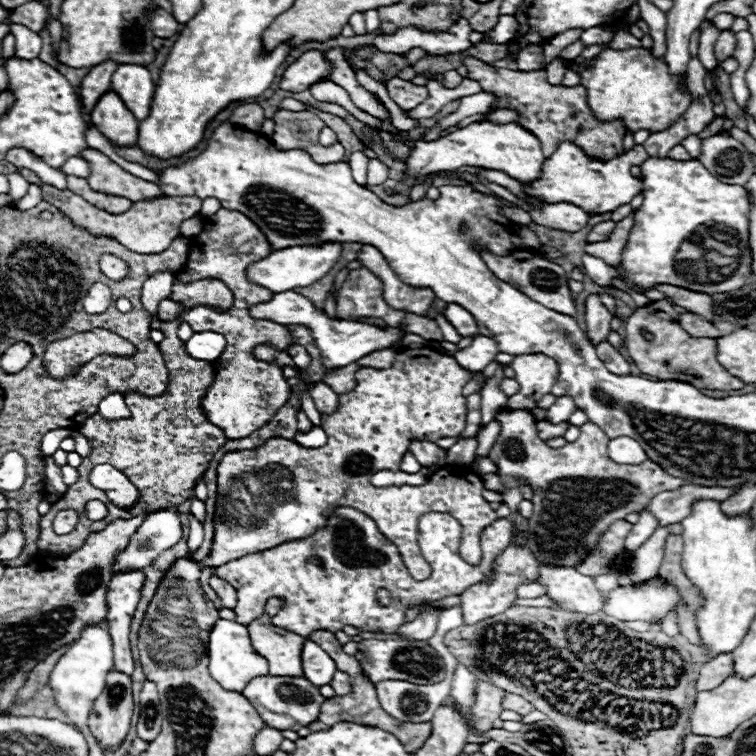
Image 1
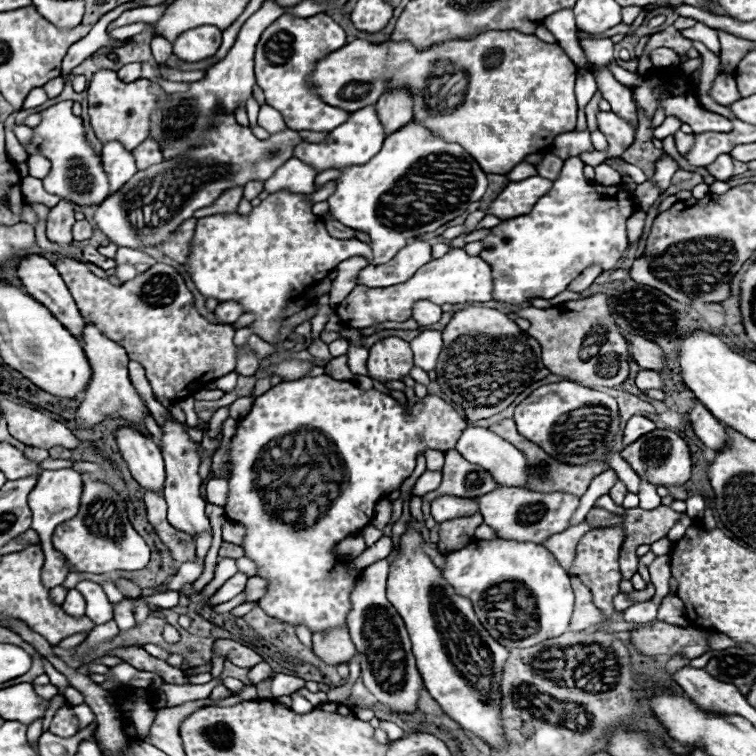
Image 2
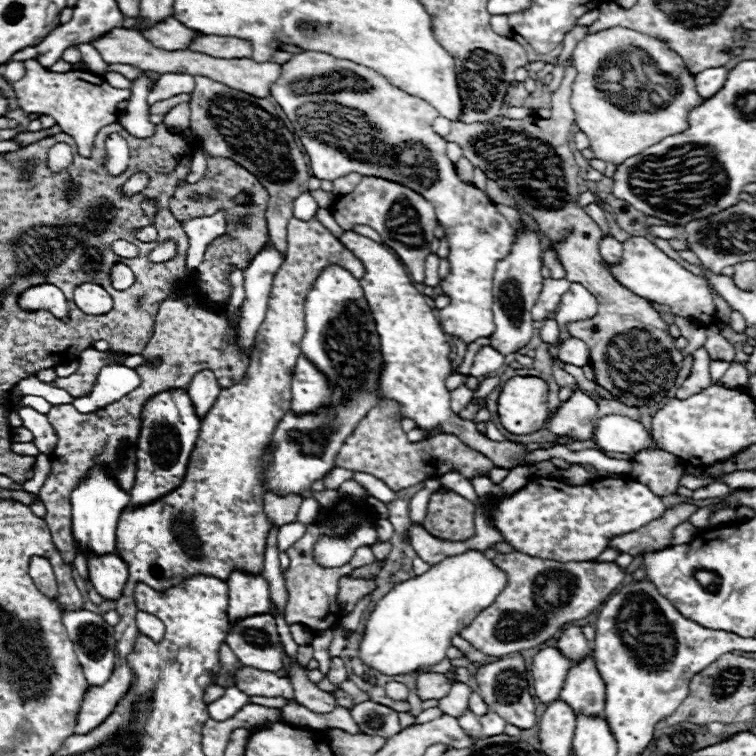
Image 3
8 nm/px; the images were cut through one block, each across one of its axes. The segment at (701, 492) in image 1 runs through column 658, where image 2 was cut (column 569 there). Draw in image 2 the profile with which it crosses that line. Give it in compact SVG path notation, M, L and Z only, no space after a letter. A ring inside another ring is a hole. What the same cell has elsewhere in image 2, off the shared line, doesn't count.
M498 488L478 498L484 524L492 526L494 532L504 532L506 540L534 542L534 544L540 544L552 534L566 530L570 526L570 518L574 516L578 504L580 498L574 498L574 494L562 494L562 492L538 494L524 488Z

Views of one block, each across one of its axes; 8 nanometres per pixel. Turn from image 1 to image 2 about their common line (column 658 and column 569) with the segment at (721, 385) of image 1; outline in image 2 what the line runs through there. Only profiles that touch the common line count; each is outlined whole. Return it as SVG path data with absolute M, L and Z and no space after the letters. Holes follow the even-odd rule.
M596 294L584 300L570 300L562 302L554 308L522 308L516 310L520 318L526 318L530 322L530 328L526 330L528 336L540 342L542 346L542 362L544 366L558 376L564 376L568 380L574 380L586 388L618 388L628 378L628 350L626 340L620 336L618 326L614 324L610 310L608 310L608 296Z

